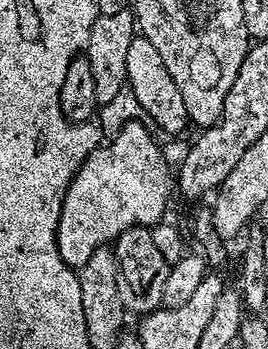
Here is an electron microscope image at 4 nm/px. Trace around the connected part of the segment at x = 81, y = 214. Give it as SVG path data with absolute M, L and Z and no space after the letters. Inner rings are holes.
M137 120L127 121L114 134L110 144L109 141L102 143L100 148L96 148L85 159L83 166L79 166L75 178L69 184L59 214L57 245L63 262L67 262L70 268L74 270L82 268L87 258L91 258L91 254L95 254L97 248L112 245L127 229L152 226L164 217L161 215L165 212L165 203L168 202L173 188L175 192L175 172L174 169L169 169L160 146L153 141L153 136L149 133L150 125L145 124L140 124Z

